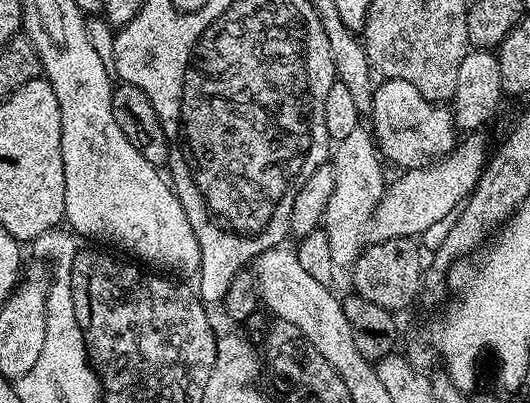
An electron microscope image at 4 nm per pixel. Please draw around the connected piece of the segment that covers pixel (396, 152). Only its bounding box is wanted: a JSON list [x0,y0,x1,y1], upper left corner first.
[370,78,458,169]

